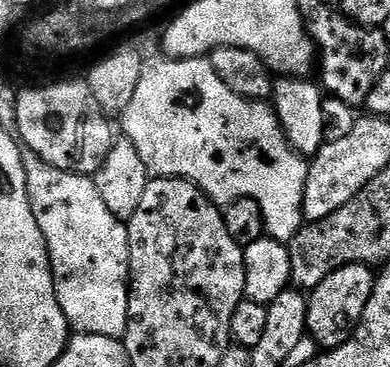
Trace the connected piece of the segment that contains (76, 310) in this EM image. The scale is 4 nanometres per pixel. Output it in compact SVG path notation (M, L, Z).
M20 145L26 171L26 191L46 239L54 291L73 334L123 338L128 326L128 226L106 207L91 176L50 167Z

